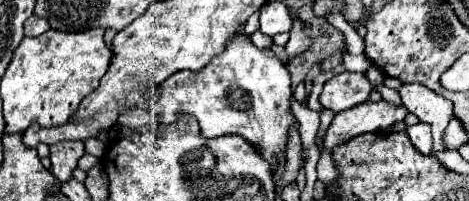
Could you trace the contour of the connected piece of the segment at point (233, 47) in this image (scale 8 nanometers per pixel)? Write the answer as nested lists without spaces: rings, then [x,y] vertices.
[[[238,35],[228,43],[224,55],[214,57],[204,69],[170,75],[158,87],[156,103],[148,105],[148,111],[164,125],[176,123],[180,113],[188,113],[198,121],[206,139],[240,135],[270,163],[274,173],[278,157],[286,155],[290,127],[296,123],[290,99],[292,87],[286,65],[272,51],[260,51],[248,35]]]

